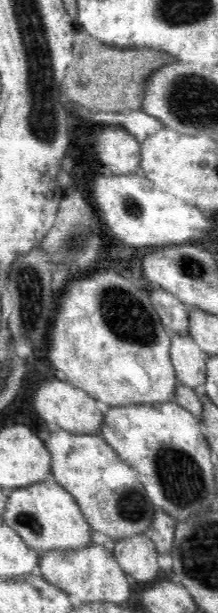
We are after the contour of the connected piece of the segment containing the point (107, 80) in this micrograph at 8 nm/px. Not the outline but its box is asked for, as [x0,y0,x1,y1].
[61,28,173,113]

